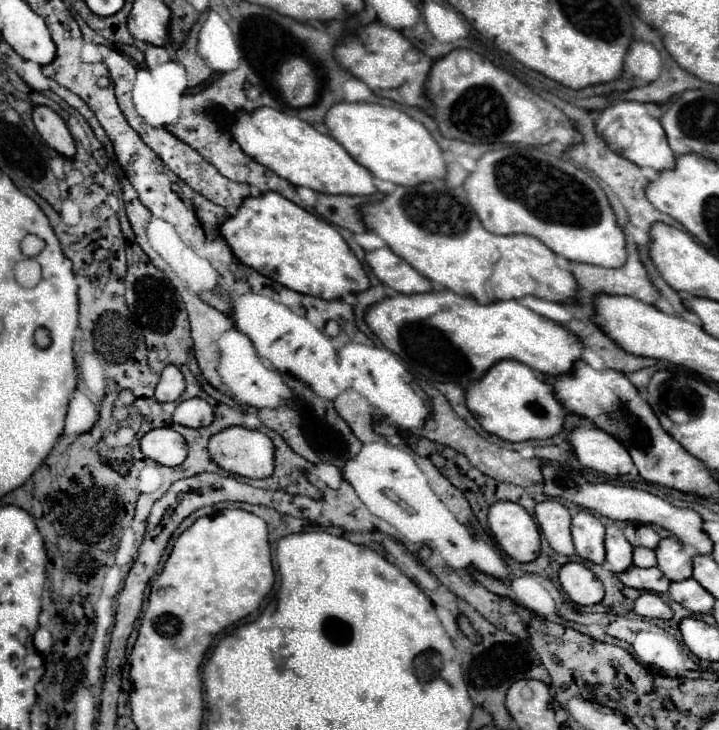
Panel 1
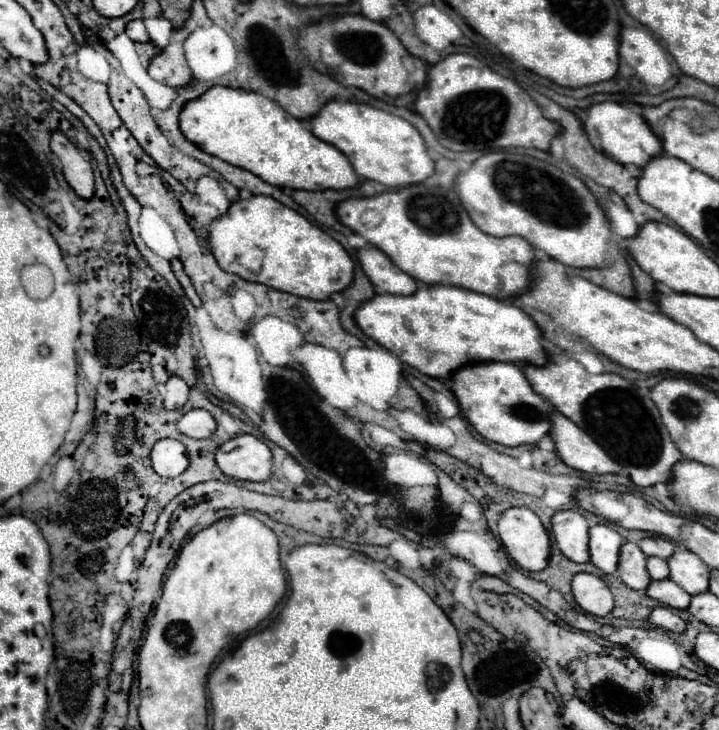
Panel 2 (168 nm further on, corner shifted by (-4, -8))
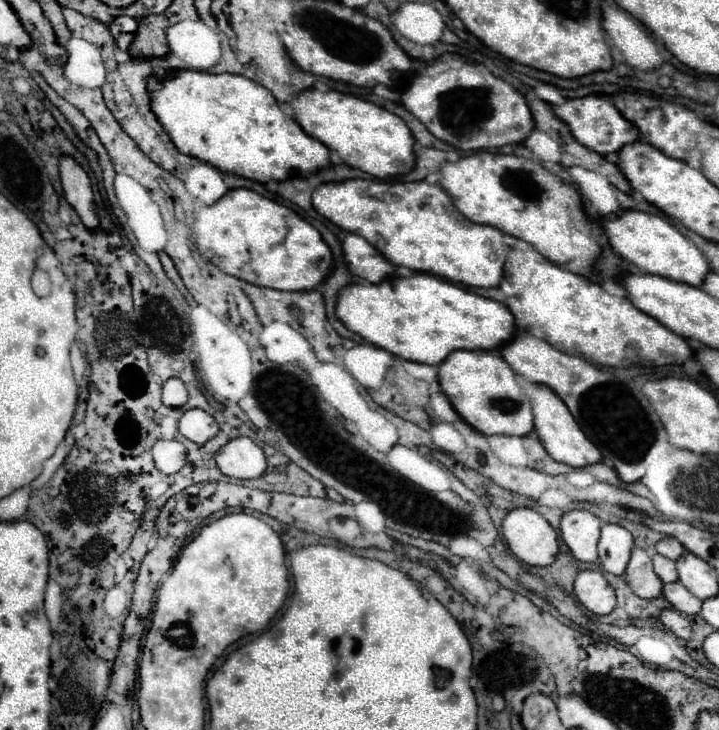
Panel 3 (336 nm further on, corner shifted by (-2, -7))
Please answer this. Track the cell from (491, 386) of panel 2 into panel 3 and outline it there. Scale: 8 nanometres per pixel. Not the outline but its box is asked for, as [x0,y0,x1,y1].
[440,351,534,435]

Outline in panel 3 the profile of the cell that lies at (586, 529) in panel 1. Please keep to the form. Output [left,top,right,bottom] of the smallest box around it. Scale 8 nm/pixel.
[598,525,634,575]

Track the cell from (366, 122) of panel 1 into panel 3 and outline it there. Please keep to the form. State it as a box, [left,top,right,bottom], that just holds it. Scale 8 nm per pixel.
[290,91,414,179]

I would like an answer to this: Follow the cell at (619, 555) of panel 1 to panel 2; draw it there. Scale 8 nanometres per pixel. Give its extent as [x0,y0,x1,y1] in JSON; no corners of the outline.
[618,542,652,590]

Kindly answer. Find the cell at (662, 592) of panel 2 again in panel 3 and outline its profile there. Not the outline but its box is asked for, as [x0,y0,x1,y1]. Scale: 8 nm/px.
[662,581,702,615]

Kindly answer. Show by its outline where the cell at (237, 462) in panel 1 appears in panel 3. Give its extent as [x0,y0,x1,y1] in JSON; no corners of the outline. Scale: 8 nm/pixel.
[214,437,268,479]

